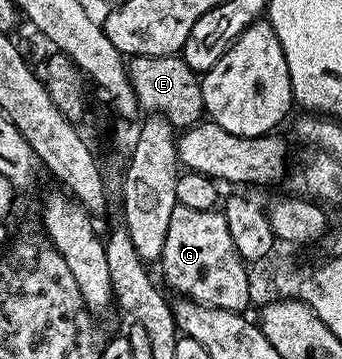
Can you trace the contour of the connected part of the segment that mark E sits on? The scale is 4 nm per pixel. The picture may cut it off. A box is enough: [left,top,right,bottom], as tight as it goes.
[127,54,205,129]

